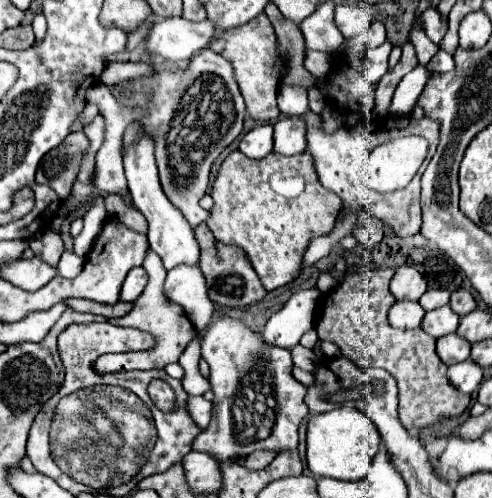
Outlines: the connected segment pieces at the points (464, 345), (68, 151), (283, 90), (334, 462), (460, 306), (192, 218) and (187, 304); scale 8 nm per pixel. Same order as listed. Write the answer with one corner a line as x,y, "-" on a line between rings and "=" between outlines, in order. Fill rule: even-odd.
448,334
448,336
442,336
442,338
436,340
436,352
438,352
440,360
446,366
452,366
452,364
468,360
470,346
472,344
468,340
464,340
464,338
460,338
458,334
=
72,132
64,138
64,144
60,148
54,148
40,160
40,168
36,172
36,182
52,188
60,200
66,200
74,178
80,170
80,156
84,154
84,148
88,148
88,138
84,132
=
280,86
278,90
278,110
282,116
302,116
308,112
308,94
298,86
=
342,406
324,414
316,414
308,420
306,446
306,464
316,478
328,476
338,480
360,480
368,474
368,468
380,448
380,434
376,432
372,420
364,416
364,412
=
456,290
450,298
450,308
458,316
464,316
464,314
470,314
472,310
476,310
476,300
468,290
=
212,50
198,52
186,70
162,70
152,76
132,78
108,86
120,106
142,108
144,116
126,126
122,136
122,154
140,136
154,138
154,156
160,184
168,200
182,212
192,228
208,218
208,212
198,204
208,190
208,174
220,152
232,144
244,124
244,98
234,78
232,62
-
194,84
208,90
190,90
=
176,266
170,270
164,282
164,296
186,310
196,330
204,330
210,324
214,304
208,300
204,276
198,266

